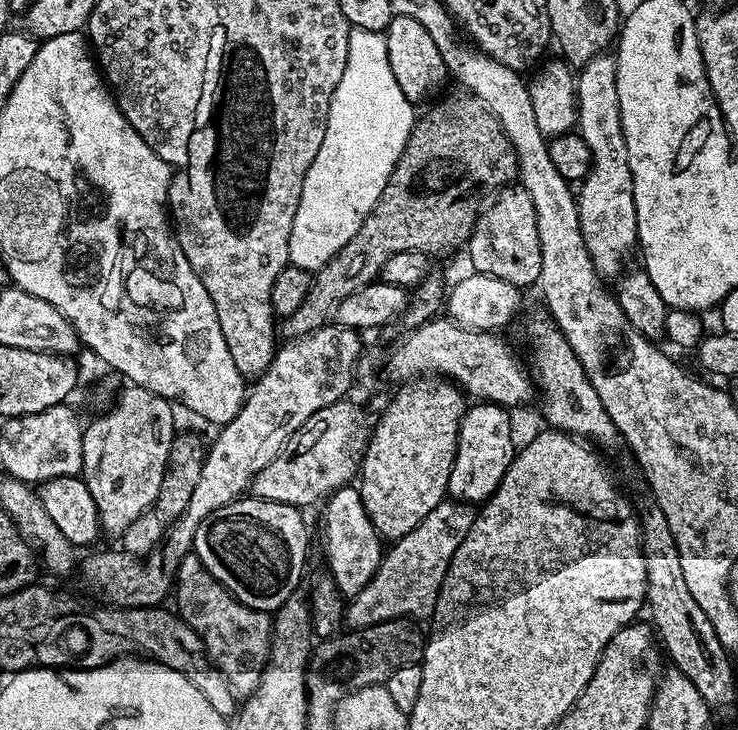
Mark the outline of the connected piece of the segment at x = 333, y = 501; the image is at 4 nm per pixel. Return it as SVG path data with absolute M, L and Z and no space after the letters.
M359 487L339 488L337 492L333 492L331 496L327 497L324 506L324 556L328 559L329 570L332 571L330 579L341 596L351 598L360 593L362 586L366 586L366 582L370 582L370 578L374 578L382 559L382 547L380 548L382 538L374 530L374 526L362 506Z

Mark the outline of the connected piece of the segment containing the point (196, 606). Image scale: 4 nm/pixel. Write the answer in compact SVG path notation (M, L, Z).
M189 554L176 570L174 577L175 611L200 636L206 655L223 676L228 679L237 697L247 698L258 686L264 663L268 660L268 647L272 644L273 617L256 612L238 602L202 566L202 562Z

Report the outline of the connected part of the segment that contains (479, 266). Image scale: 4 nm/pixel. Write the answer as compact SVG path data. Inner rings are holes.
M505 186L495 193L476 220L466 251L472 259L471 267L477 272L502 278L502 282L519 290L526 289L527 284L535 285L542 270L542 246L538 242L538 218L530 194L519 186Z

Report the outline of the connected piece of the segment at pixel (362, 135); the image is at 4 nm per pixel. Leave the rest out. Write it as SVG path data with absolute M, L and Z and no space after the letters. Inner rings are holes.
M352 28L346 70L332 95L326 138L302 182L302 198L288 239L288 262L315 274L366 222L418 119L417 109L394 80L386 42L379 32Z

